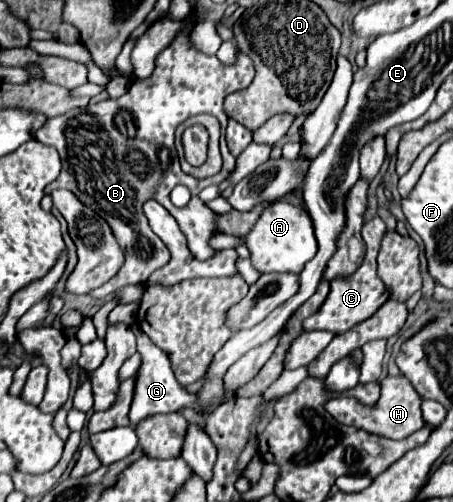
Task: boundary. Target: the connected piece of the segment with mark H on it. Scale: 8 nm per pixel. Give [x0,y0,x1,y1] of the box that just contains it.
[327,376,423,440]

